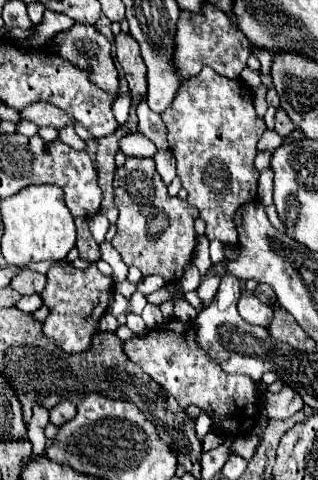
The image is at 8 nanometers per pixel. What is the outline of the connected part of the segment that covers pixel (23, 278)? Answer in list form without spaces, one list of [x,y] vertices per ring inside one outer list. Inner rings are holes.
[[[20,268],[18,274],[14,274],[10,286],[18,294],[40,294],[46,286],[46,276],[30,268]]]

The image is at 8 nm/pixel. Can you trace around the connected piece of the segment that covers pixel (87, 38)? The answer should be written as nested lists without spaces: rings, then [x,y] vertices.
[[[74,24],[68,32],[60,32],[56,42],[62,58],[88,70],[94,84],[102,90],[118,94],[118,72],[110,56],[110,42],[94,26]]]

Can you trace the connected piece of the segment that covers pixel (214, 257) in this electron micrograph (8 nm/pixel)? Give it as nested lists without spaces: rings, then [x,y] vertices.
[[[212,240],[210,242],[210,260],[212,264],[226,264],[226,256],[224,256],[224,244],[220,240]]]

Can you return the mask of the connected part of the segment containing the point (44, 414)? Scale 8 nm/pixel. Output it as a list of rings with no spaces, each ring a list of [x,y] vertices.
[[[36,402],[36,410],[28,422],[28,438],[32,442],[32,456],[44,454],[46,446],[46,436],[44,436],[44,426],[48,424],[48,410]]]

